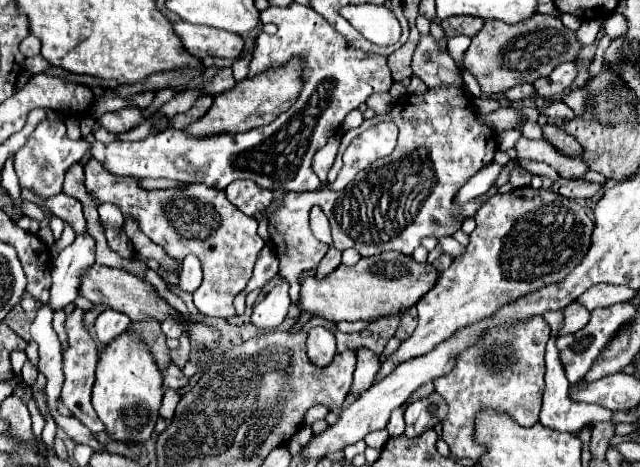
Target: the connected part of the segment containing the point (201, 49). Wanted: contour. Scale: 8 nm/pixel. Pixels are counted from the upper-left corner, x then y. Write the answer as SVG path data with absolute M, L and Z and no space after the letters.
M171 22L175 34L181 38L183 48L203 60L207 56L237 58L243 52L243 38L225 30L215 30L209 26L195 26L191 22Z

